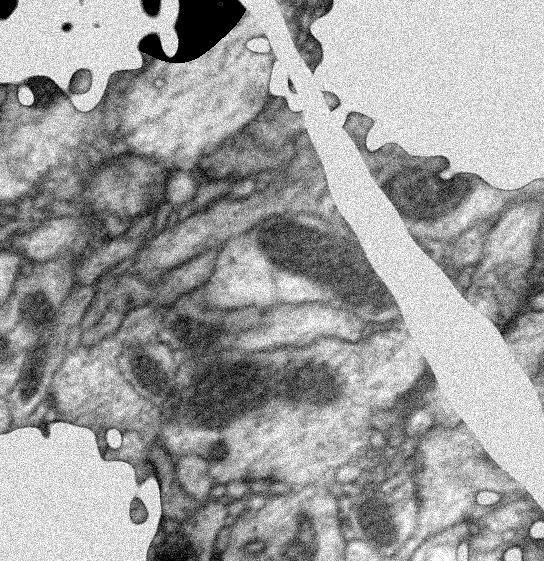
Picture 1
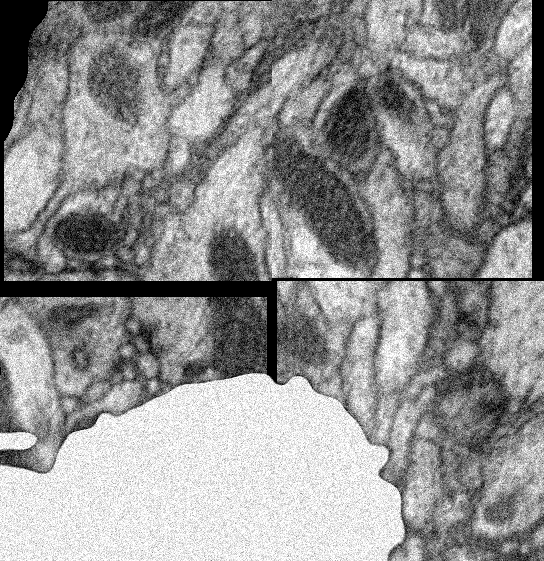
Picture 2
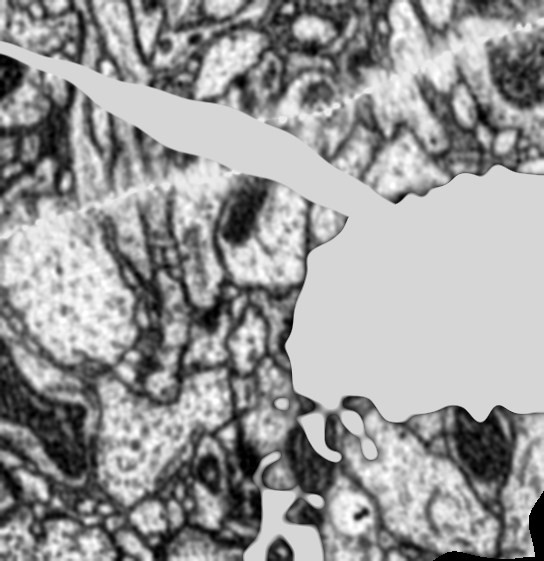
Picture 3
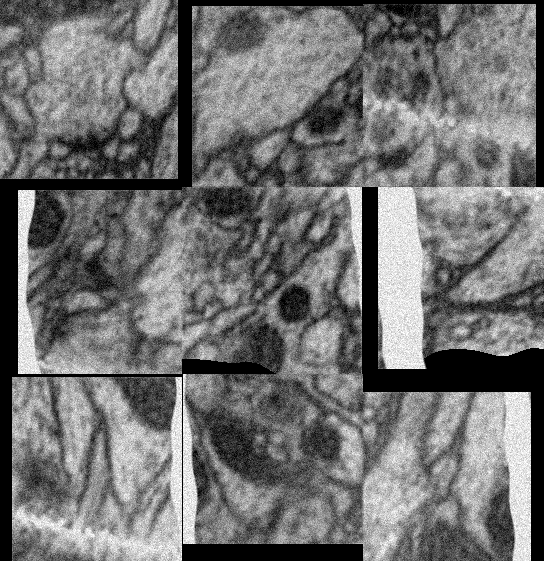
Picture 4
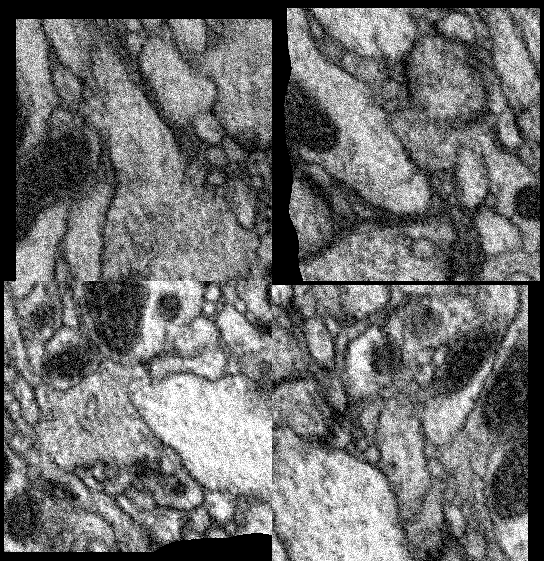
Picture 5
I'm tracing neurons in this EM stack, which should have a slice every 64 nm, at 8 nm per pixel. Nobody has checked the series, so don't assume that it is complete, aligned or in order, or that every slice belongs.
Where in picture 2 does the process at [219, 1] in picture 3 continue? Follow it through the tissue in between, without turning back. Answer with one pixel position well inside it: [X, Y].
[425, 44]

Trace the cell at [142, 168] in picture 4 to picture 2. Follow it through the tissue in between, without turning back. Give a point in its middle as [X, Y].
[181, 194]

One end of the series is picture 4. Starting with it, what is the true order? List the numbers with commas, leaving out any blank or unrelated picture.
4, 5, 1, 2, 3

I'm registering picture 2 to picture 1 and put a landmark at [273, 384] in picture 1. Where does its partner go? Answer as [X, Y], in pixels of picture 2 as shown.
[236, 310]

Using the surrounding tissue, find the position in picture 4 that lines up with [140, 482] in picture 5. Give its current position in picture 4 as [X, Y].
[360, 120]

